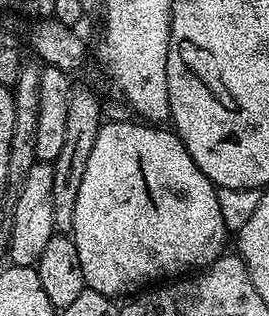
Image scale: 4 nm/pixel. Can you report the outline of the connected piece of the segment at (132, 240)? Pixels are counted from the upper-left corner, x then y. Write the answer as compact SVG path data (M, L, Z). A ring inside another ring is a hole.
M107 121L100 126L96 142L92 147L92 154L88 159L88 168L85 169L84 180L81 181L79 195L76 198L72 237L76 244L76 252L80 252L80 268L84 268L84 280L87 287L107 296L122 294L125 290L132 289L133 286L143 285L142 287L145 287L147 284L154 284L159 280L169 279L171 276L182 276L187 272L205 268L217 258L222 257L227 249L226 218L222 215L222 202L218 199L219 191L214 183L208 180L208 176L204 176L204 172L200 172L200 168L192 160L192 156L186 150L186 145L181 142L177 133L171 132L169 129L167 129L168 131L162 130L166 128L159 128L154 124L133 121L110 123Z

